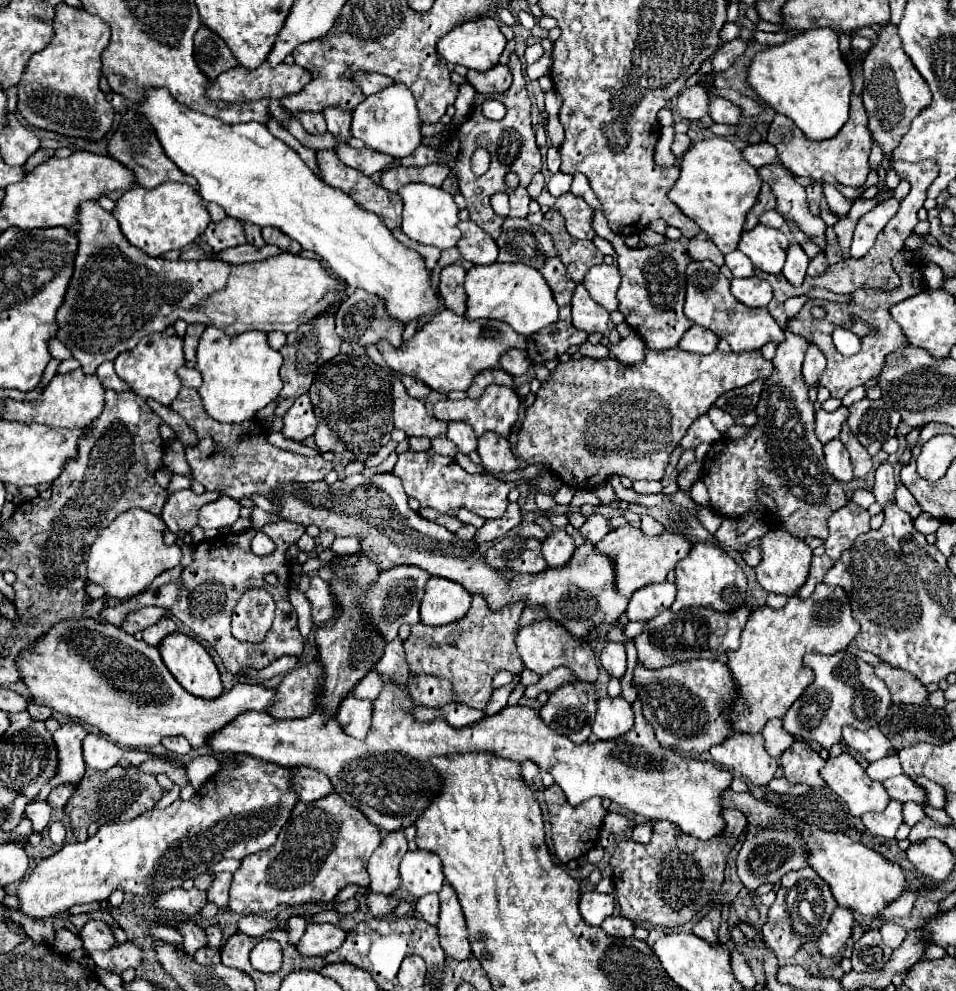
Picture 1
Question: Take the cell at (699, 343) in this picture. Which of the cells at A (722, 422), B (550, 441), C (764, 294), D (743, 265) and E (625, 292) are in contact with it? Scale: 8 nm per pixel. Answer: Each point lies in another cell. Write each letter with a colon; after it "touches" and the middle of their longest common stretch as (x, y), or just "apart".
A: apart
B: touches (695, 352)
C: apart
D: apart
E: touches (683, 334)

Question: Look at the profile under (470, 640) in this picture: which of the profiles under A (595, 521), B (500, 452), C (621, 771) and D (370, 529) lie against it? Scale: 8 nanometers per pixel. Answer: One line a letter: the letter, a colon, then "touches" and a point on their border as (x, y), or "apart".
A: apart
B: apart
C: touches (404, 658)
D: touches (504, 607)

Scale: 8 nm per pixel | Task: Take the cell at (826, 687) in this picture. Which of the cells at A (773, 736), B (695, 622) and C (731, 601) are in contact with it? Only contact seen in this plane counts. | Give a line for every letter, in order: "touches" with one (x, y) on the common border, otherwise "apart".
A: touches (785, 729)
B: apart
C: apart

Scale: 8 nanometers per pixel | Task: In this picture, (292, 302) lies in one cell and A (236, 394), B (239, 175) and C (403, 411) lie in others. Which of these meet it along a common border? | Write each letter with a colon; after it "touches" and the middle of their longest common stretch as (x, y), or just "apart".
A: touches (236, 333)
B: touches (340, 280)
C: apart

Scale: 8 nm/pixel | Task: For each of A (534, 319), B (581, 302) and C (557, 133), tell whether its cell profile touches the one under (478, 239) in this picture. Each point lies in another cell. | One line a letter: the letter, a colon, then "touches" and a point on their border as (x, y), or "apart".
A: touches (485, 264)
B: apart
C: apart

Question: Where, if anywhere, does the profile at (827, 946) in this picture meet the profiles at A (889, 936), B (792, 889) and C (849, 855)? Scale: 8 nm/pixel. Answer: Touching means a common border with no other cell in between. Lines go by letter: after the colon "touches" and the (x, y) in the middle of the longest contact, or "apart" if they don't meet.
A: apart
B: touches (827, 923)
C: touches (848, 909)

